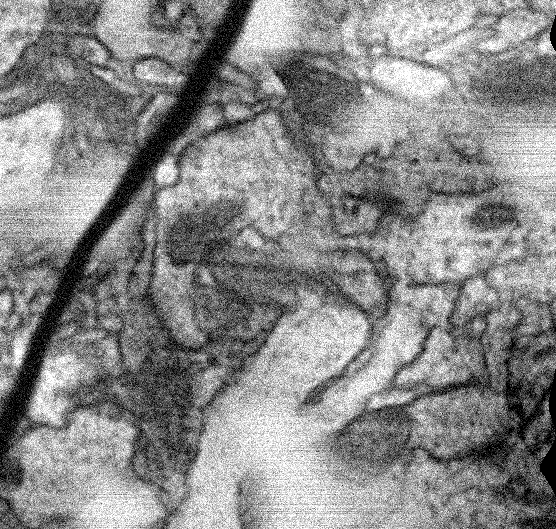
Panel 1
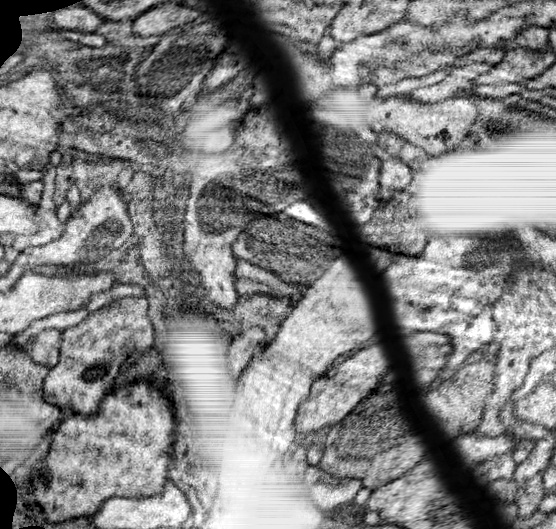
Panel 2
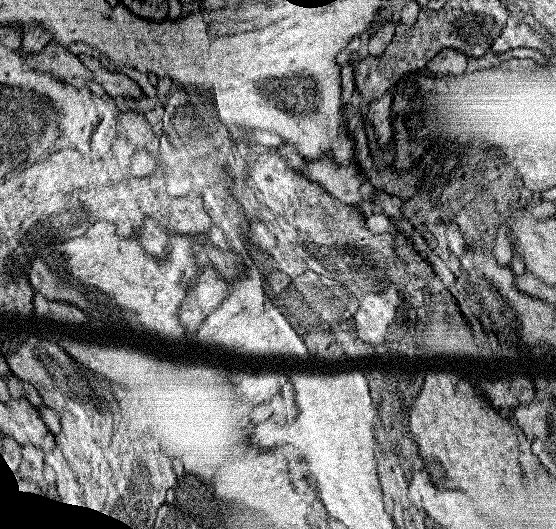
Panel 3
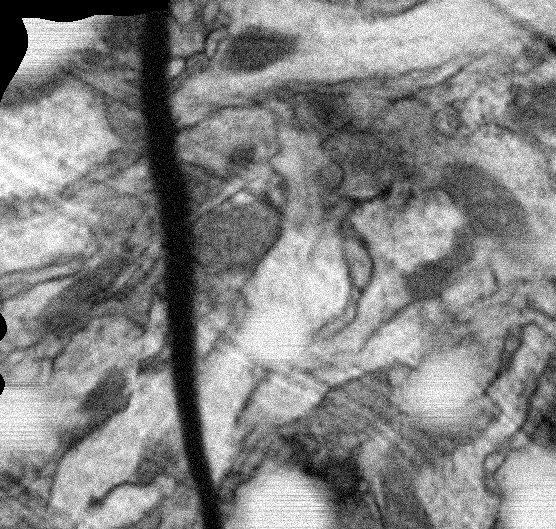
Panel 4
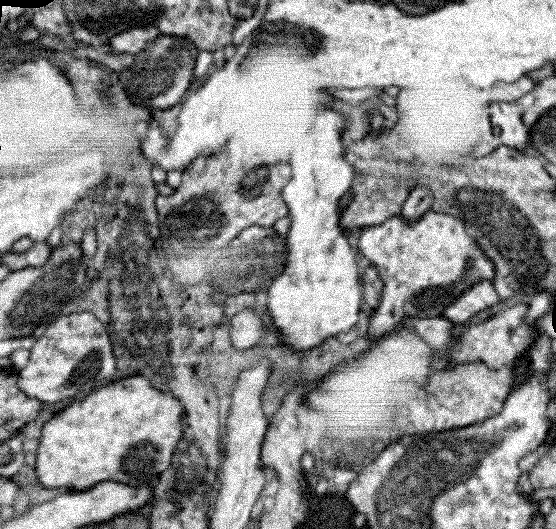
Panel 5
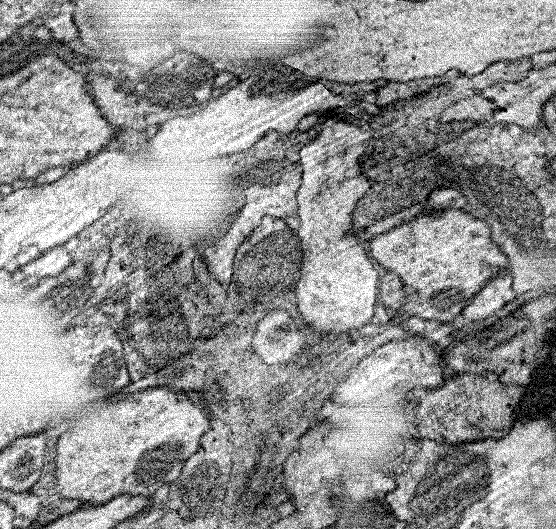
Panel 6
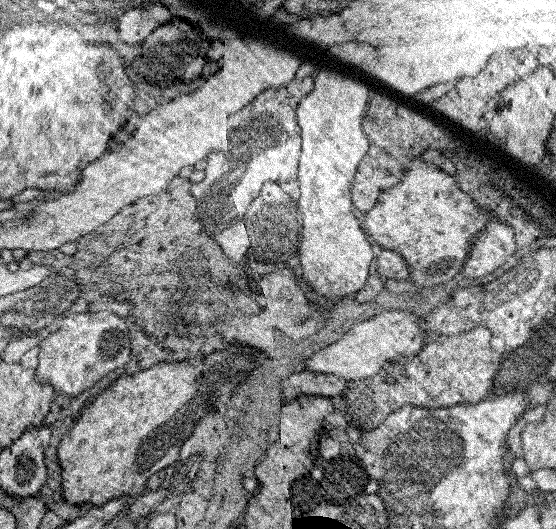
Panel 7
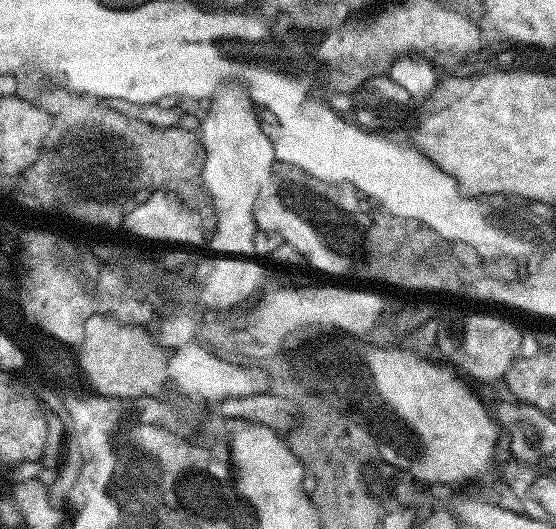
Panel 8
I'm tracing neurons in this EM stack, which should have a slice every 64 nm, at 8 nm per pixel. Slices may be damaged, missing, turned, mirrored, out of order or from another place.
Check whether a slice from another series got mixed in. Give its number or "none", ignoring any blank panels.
none

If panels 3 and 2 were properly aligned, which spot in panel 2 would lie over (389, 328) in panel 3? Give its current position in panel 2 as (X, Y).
(206, 274)

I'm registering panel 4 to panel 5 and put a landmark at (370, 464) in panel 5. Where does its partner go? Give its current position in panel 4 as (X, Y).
(373, 433)

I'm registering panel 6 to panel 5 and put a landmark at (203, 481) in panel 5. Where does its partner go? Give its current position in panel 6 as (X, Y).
(212, 484)

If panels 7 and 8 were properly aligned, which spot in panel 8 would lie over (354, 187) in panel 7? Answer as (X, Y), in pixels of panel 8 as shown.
(214, 211)

